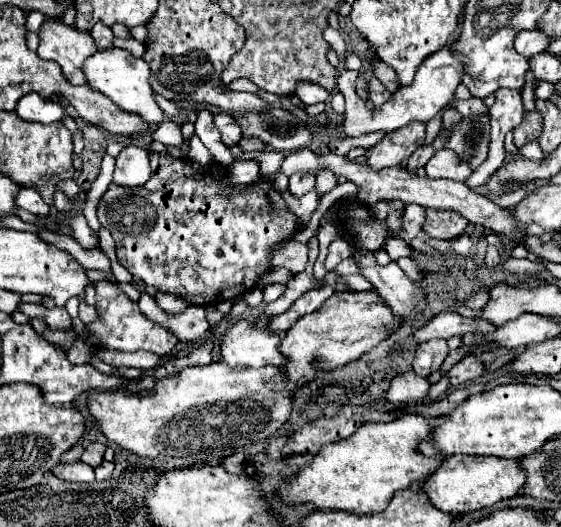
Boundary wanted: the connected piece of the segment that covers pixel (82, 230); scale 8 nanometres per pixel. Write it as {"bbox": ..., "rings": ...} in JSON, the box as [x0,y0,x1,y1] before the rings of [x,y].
{"bbox":[69,214,99,248],"rings":[[[77,214],[69,220],[69,226],[73,228],[73,238],[83,246],[83,248],[95,248],[99,244],[99,238],[97,234],[89,228],[89,224],[85,222],[85,216],[83,214]]]}

